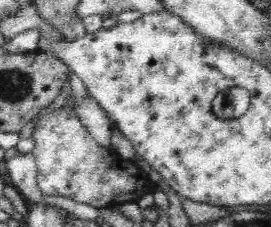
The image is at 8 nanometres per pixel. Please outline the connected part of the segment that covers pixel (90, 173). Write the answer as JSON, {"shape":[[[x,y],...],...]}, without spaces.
{"shape":[[[64,108],[40,117],[31,137],[38,187],[47,195],[65,196],[99,209],[137,202],[160,186],[150,180],[146,166],[122,158],[111,145],[100,145],[76,115],[70,115]]]}

